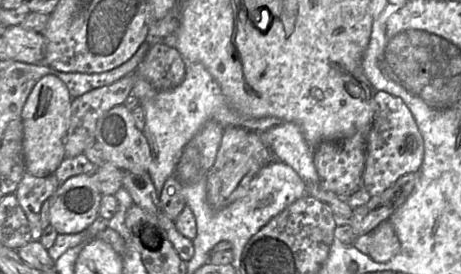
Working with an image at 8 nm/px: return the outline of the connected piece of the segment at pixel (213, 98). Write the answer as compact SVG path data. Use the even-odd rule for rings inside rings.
M200 63L186 66L185 77L180 85L170 90L158 91L153 98L143 100L140 104L145 112L145 126L142 132L151 152L148 173L158 196L166 180L175 174L183 148L208 121L216 121L221 126L231 124L249 131L266 131L282 123L274 117L252 118L235 110L228 103L218 83Z

